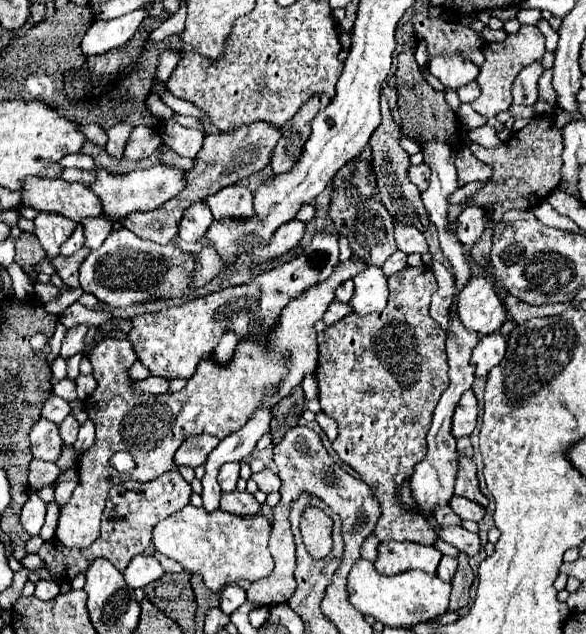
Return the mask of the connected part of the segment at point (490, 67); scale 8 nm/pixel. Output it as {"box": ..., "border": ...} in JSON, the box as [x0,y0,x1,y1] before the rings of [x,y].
{"box":[472,25,544,117],"border":[[[522,25],[518,33],[508,35],[504,41],[500,43],[484,43],[482,45],[482,53],[486,57],[484,65],[480,67],[480,75],[478,75],[478,85],[482,89],[482,95],[472,103],[472,107],[484,115],[484,117],[494,117],[502,111],[508,111],[508,107],[512,105],[512,83],[516,79],[516,75],[528,67],[534,61],[540,61],[544,57],[544,35],[540,33],[538,27],[534,25]]]}

